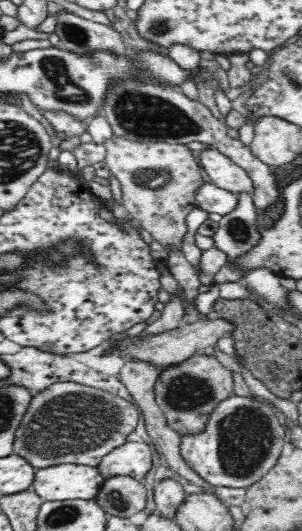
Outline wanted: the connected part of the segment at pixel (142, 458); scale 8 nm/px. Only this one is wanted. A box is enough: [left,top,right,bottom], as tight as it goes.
[98,441,151,480]

